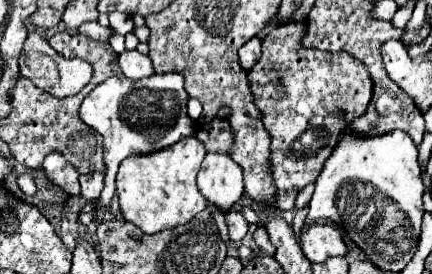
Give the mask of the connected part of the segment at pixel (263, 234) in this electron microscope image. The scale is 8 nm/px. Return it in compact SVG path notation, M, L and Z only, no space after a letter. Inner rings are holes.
M259 226L257 230L255 230L255 234L253 234L253 240L255 240L255 244L265 252L265 254L269 254L269 256L273 256L275 254L275 246L271 244L271 240L269 240L269 234L267 234L267 230L263 228L263 226Z

